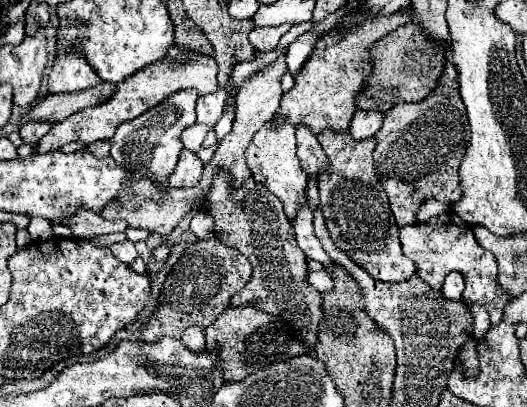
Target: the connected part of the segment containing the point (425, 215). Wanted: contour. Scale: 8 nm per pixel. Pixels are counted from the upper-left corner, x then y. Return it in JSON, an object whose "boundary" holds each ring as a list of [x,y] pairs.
{"boundary":[[[428,199],[428,201],[424,201],[424,203],[420,205],[420,209],[418,209],[418,213],[416,213],[416,223],[426,223],[430,217],[444,213],[446,209],[448,209],[446,203],[440,203],[440,201],[432,201],[432,199]]]}

